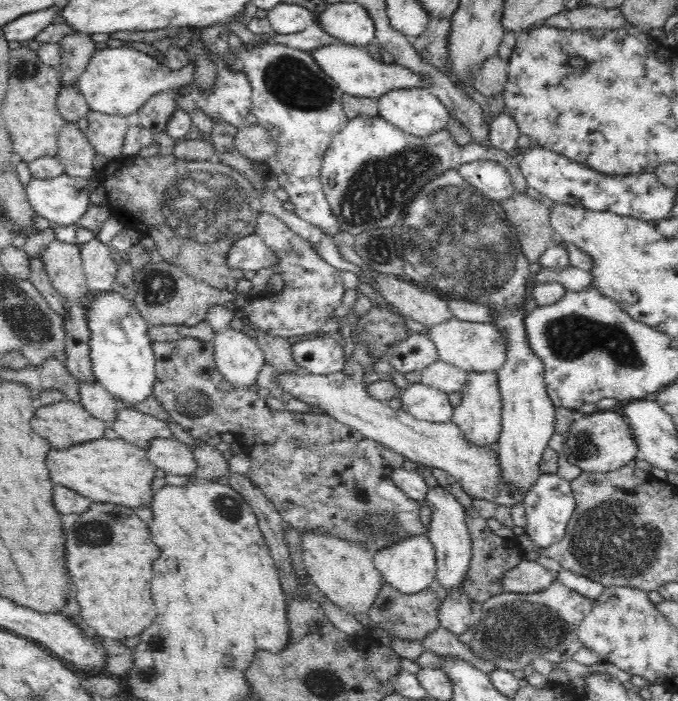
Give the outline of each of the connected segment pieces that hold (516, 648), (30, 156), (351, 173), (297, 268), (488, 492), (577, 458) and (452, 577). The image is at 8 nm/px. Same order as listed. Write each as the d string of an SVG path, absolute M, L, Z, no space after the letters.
M562 568L546 590L524 594L494 594L480 604L480 610L472 612L474 624L470 626L470 630L474 632L474 636L468 646L474 652L474 658L488 660L498 670L512 674L530 666L534 658L548 660L550 664L566 662L584 648L578 636L580 624L594 610L594 604L604 594L604 590L606 586L602 586L600 582Z
M14 46L10 52L10 78L8 92L2 102L2 118L14 140L14 154L28 164L58 154L58 140L62 128L68 124L58 112L58 94L64 88L58 80L58 68L48 66L40 60L38 52L28 46Z
M380 114L356 116L334 136L324 156L322 186L334 216L340 222L340 230L358 236L376 228L394 230L400 214L426 184L442 176L446 170L458 170L458 166L478 160L494 160L506 166L508 174L512 174L516 194L528 196L528 180L522 176L516 160L508 152L478 142L458 146L446 128L438 134L414 136L396 128Z
M262 212L256 224L256 234L262 236L266 246L272 248L272 252L280 258L280 274L286 282L282 294L260 294L250 302L248 308L240 310L238 316L246 320L248 326L270 334L274 338L290 338L290 336L306 336L316 334L326 326L326 322L334 316L336 308L342 304L344 284L340 278L340 270L334 268L330 262L326 262L320 252L312 246L312 242L304 240L300 234L296 234L286 222L280 218Z
M278 372L276 386L278 386L278 392L280 390L284 392L284 396L292 396L294 400L310 404L310 408L324 410L324 414L330 414L338 422L358 430L364 438L382 442L384 446L396 450L398 454L410 458L412 462L418 462L424 468L442 468L444 472L454 476L454 480L464 488L464 492L472 500L482 498L498 506L516 506L516 504L524 504L526 500L522 496L512 496L512 490L502 484L498 474L500 470L498 444L494 444L492 448L476 448L466 438L462 438L462 432L452 422L430 424L430 422L416 420L404 410L392 410L388 402L380 402L372 398L364 382L354 380L346 372L336 372L328 376L302 374L302 372Z
M608 410L578 418L564 436L564 448L568 462L578 466L582 472L614 472L638 456L638 446L626 420Z
M438 488L432 490L428 496L428 508L432 510L432 522L428 528L428 538L432 540L434 548L436 548L436 566L438 566L438 574L436 574L436 584L444 584L446 590L450 592L450 588L462 584L464 574L468 572L468 564L470 564L470 550L472 550L472 536L466 524L466 516L464 516L464 506L460 502L456 502L454 496L450 496L446 492L446 488Z

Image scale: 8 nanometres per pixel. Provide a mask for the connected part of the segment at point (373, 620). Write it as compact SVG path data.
M382 584L380 594L370 610L370 632L374 626L386 630L390 634L390 638L402 638L402 640L422 640L426 634L434 632L436 628L440 628L440 620L438 620L438 610L440 610L440 598L436 596L434 588L426 588L422 592L416 594L404 594L400 590L396 590L390 584Z

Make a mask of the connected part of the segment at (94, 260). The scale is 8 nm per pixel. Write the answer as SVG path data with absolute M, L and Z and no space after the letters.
M98 238L82 244L82 260L90 292L114 290L120 266L114 262L110 244L100 242Z

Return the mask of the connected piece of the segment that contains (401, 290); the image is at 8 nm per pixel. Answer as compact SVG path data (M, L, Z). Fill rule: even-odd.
M380 274L380 278L376 278L374 282L380 284L382 296L396 310L410 316L426 328L444 324L446 320L454 318L454 314L448 308L448 300L444 296L438 296L436 292L426 292L424 288L410 284L408 280L390 274Z

